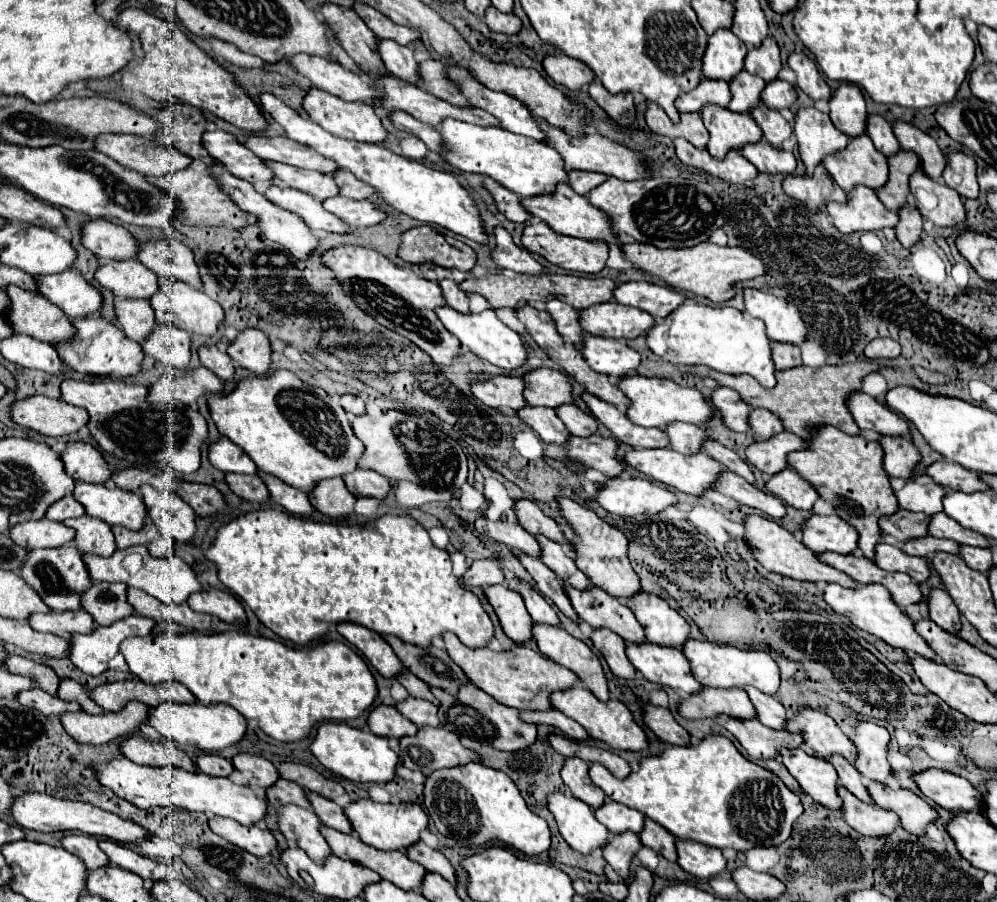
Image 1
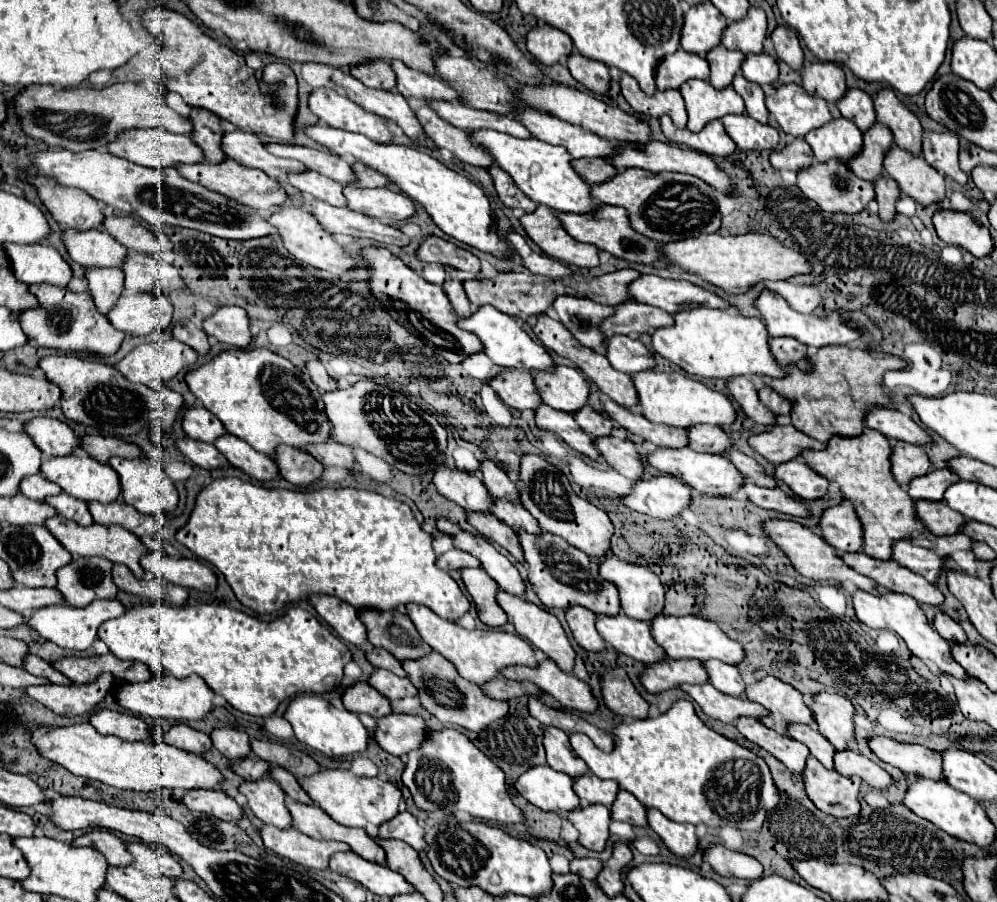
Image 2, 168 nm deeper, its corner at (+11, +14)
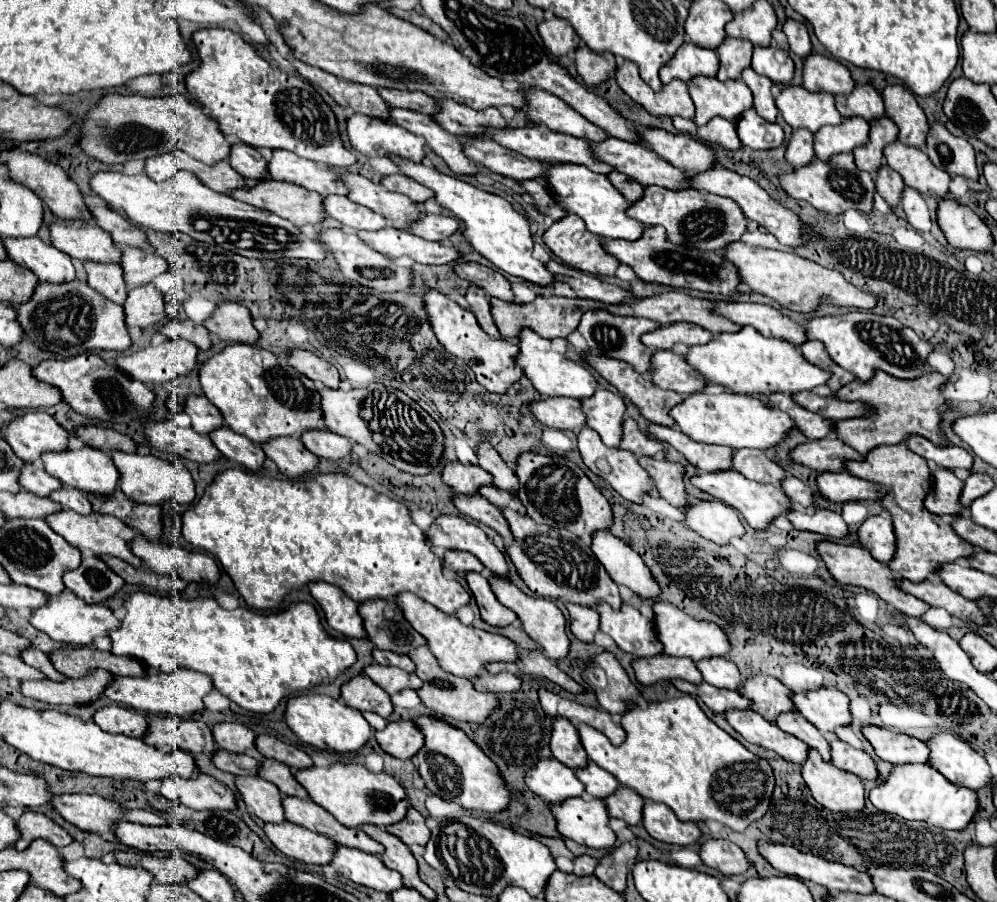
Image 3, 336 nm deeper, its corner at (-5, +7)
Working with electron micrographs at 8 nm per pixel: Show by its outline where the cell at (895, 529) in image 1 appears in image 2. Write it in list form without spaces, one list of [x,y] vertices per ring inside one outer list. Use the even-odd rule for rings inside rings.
[[[914,500],[916,506],[916,518],[924,522],[924,528],[930,534],[944,536],[944,534],[956,534],[958,528],[964,524],[964,516],[952,512],[946,502],[928,502],[928,500]]]

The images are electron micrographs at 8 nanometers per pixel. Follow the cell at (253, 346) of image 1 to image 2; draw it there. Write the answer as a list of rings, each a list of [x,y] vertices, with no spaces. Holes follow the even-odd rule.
[[[220,306],[214,316],[204,320],[202,328],[208,336],[238,350],[246,350],[252,342],[248,314],[240,306]]]

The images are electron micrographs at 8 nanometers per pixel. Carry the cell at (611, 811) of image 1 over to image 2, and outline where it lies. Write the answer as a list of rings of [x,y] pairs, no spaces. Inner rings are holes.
[[[584,774],[574,780],[574,792],[578,798],[590,806],[590,804],[604,804],[612,806],[618,794],[618,784],[614,780],[600,780],[594,774]]]

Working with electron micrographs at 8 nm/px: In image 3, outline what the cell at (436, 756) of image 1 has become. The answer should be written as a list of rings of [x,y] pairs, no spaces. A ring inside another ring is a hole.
[[[412,721],[388,723],[382,731],[376,731],[376,741],[384,753],[398,759],[414,757],[424,745],[424,737]]]

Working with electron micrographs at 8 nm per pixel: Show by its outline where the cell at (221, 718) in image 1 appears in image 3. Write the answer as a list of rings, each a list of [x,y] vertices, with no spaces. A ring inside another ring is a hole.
[[[174,669],[174,673],[152,673],[146,677],[114,677],[112,683],[104,689],[104,695],[116,703],[122,703],[142,713],[168,713],[176,717],[192,717],[194,713],[202,711],[202,699],[212,689],[212,679],[204,673],[192,669]]]

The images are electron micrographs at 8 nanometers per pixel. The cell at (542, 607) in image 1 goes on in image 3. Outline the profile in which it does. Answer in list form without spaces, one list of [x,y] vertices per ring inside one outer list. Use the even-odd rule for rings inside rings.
[[[438,515],[426,531],[426,539],[432,545],[444,549],[468,551],[492,573],[508,577],[508,563],[504,553],[496,549],[496,545],[476,523],[468,523],[458,515]]]

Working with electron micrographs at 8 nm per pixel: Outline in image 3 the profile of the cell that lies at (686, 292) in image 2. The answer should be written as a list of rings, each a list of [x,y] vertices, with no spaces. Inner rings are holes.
[[[714,301],[716,313],[722,317],[740,323],[752,325],[764,337],[778,337],[790,341],[792,345],[802,345],[808,341],[804,333],[804,325],[792,321],[790,317],[782,315],[778,309],[770,305],[756,305],[756,303],[736,303],[736,301]]]

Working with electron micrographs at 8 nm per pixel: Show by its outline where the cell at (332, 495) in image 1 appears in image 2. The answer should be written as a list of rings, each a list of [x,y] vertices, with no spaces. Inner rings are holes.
[[[280,446],[274,462],[278,464],[284,480],[304,490],[312,488],[322,478],[322,472],[324,472],[324,466],[316,462],[312,454],[290,446]]]

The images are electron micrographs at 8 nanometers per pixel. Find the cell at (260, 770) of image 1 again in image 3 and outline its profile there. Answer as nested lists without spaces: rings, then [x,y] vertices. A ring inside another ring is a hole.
[[[214,723],[212,725],[214,741],[218,747],[232,751],[232,753],[250,753],[254,749],[256,735],[252,729],[240,725],[240,723]]]

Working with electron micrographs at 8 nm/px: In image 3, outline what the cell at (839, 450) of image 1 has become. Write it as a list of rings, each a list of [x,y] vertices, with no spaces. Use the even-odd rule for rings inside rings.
[[[904,443],[880,445],[872,449],[864,461],[848,461],[846,471],[860,479],[886,485],[888,489],[888,495],[880,503],[884,505],[886,511],[890,511],[894,521],[898,549],[894,559],[888,563],[888,567],[894,573],[898,573],[898,577],[908,579],[912,583],[920,583],[924,579],[930,579],[942,565],[954,563],[956,559],[972,557],[972,553],[976,551],[974,545],[970,545],[960,535],[956,535],[956,531],[946,519],[928,513],[928,509],[924,509],[924,497],[932,491],[930,467],[922,457],[912,453]]]

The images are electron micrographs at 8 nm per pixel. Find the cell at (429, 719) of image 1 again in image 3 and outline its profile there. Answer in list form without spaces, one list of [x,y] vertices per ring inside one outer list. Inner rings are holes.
[[[370,663],[364,667],[364,675],[368,675],[376,685],[380,685],[386,693],[398,693],[406,687],[410,689],[420,689],[422,681],[418,679],[416,673],[406,673],[398,667],[384,667],[378,663]]]

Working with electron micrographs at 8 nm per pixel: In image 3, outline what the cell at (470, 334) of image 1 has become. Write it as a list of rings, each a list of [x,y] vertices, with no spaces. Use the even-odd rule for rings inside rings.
[[[522,329],[520,331],[518,365],[524,369],[526,377],[532,381],[532,385],[546,397],[584,399],[584,397],[592,397],[592,393],[596,393],[596,389],[598,389],[598,383],[596,383],[594,375],[584,365],[580,365],[580,363],[568,359],[566,355],[554,351],[550,341],[542,339],[532,329]]]

